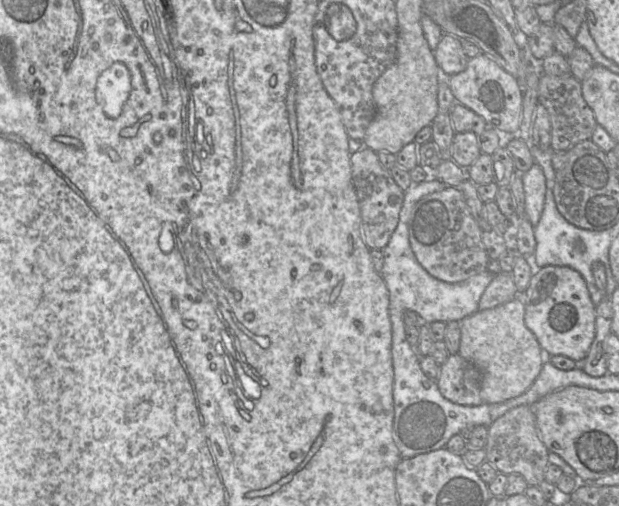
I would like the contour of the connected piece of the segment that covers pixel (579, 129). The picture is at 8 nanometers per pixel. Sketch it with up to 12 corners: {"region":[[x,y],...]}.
{"region":[[541,74],[538,103],[551,149],[568,151],[597,126],[572,74]]}

